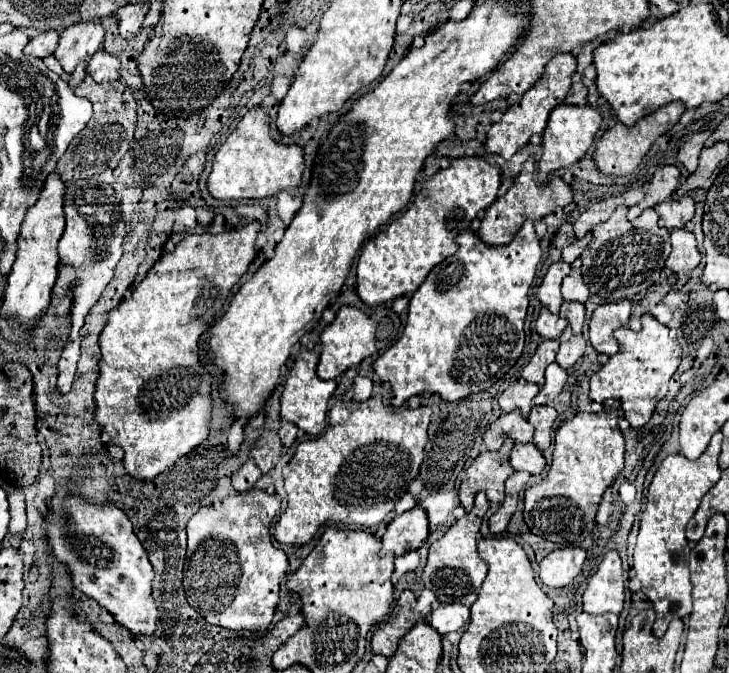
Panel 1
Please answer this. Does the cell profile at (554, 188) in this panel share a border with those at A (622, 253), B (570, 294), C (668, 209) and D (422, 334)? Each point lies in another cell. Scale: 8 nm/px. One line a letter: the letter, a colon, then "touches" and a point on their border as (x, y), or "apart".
A: apart
B: apart
C: apart
D: touches (509, 241)

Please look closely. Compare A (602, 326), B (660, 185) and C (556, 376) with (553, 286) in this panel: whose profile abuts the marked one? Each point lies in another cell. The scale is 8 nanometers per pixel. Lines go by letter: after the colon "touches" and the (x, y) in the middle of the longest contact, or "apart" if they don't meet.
A: apart
B: apart
C: apart

